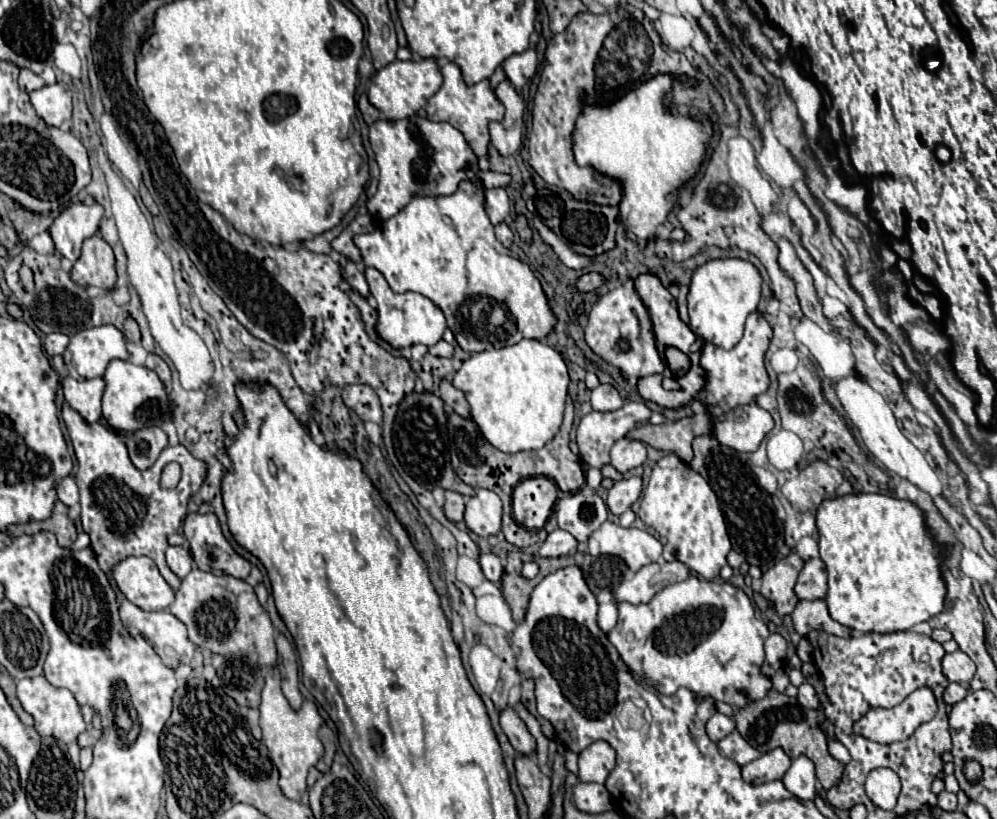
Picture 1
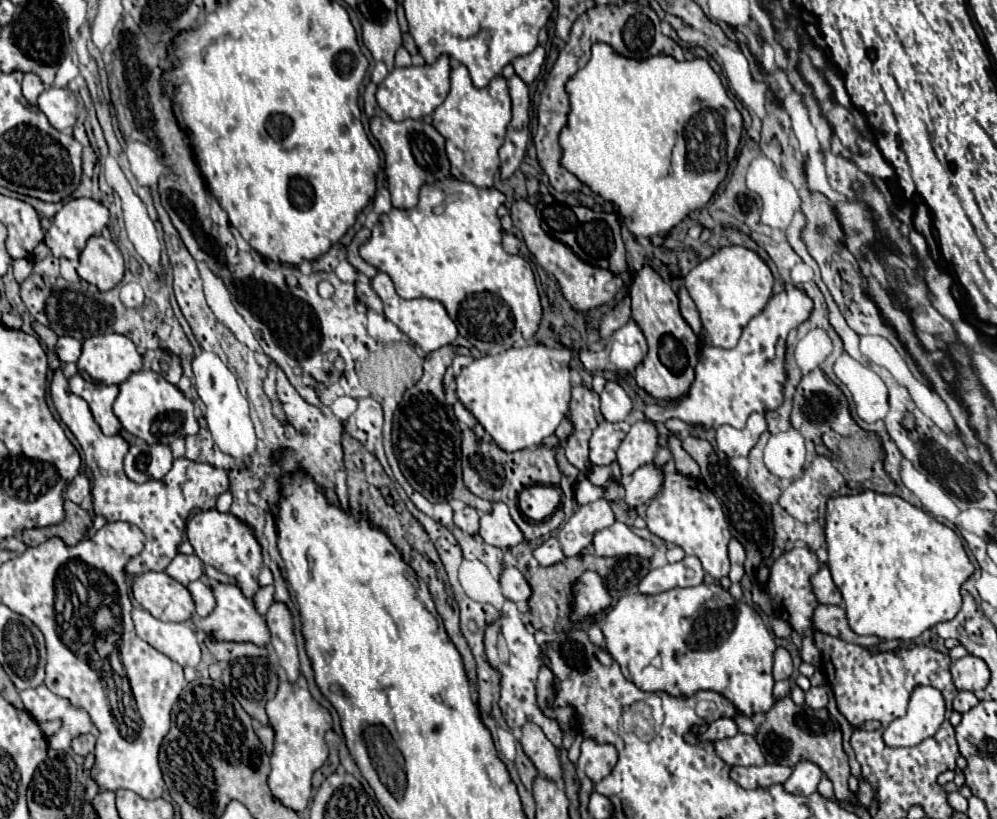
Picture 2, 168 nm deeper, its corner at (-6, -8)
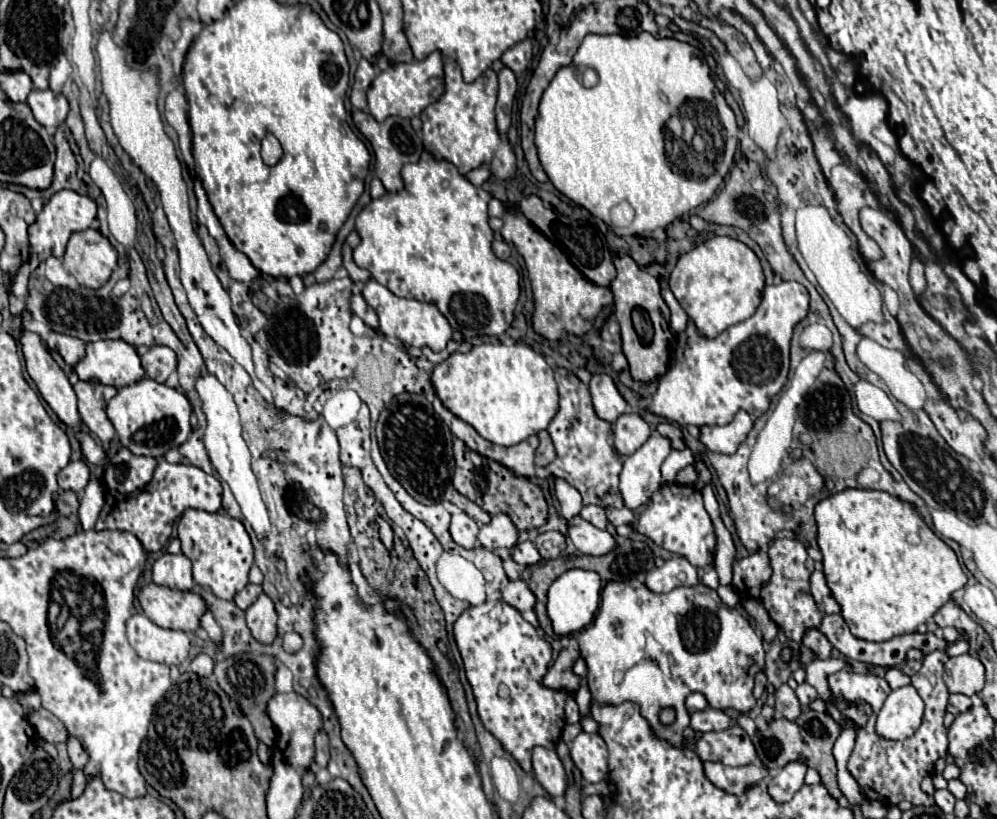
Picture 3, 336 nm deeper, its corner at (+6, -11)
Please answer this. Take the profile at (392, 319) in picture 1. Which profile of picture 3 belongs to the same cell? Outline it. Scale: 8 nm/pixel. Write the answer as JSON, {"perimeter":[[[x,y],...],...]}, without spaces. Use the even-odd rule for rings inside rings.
{"perimeter":[[[368,279],[364,283],[362,295],[364,295],[366,303],[376,311],[376,315],[380,319],[380,331],[386,337],[396,337],[404,345],[410,345],[410,347],[430,347],[436,353],[438,351],[444,351],[446,343],[452,339],[452,327],[450,327],[448,319],[444,319],[444,315],[436,309],[436,305],[420,303],[416,299],[396,297],[394,293],[390,293],[376,279]]]}

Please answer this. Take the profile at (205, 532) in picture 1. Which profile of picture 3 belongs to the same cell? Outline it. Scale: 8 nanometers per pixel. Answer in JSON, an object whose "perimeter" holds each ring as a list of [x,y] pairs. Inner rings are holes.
{"perimeter":[[[188,509],[178,521],[178,539],[182,543],[182,553],[194,565],[194,581],[202,587],[210,587],[216,597],[230,601],[248,585],[248,571],[254,563],[254,547],[238,519],[222,513]]]}

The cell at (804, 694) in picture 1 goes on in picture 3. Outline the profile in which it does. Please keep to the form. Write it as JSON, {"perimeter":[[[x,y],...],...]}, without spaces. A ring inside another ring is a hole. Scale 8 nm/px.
{"perimeter":[[[808,683],[798,685],[798,687],[796,687],[796,695],[798,695],[798,699],[800,699],[800,705],[802,705],[802,707],[806,707],[806,705],[810,705],[814,699],[818,699],[816,689],[814,689],[814,687],[810,687]]]}

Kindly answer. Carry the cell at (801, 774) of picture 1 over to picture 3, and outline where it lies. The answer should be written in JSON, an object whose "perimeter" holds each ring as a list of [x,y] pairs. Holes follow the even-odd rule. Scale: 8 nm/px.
{"perimeter":[[[792,761],[786,767],[772,773],[772,779],[768,781],[768,791],[772,799],[778,803],[786,803],[794,797],[794,793],[804,785],[806,765],[800,761]]]}

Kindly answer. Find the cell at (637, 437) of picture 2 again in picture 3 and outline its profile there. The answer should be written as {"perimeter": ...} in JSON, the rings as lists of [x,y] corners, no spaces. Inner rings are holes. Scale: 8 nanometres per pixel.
{"perimeter":[[[624,413],[614,423],[614,449],[620,457],[630,457],[652,435],[648,423],[636,413]]]}

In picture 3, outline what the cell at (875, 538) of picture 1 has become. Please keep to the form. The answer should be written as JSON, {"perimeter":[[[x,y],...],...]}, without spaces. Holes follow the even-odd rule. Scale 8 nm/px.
{"perimeter":[[[844,489],[820,501],[814,517],[828,587],[842,607],[842,617],[848,623],[850,633],[858,639],[888,641],[898,635],[914,633],[918,625],[926,623],[950,601],[950,595],[968,581],[956,553],[918,517],[914,507],[884,491]]]}

